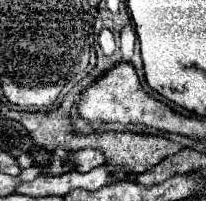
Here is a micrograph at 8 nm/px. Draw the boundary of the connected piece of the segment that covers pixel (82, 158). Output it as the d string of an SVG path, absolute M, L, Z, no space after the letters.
M78 150L76 152L76 158L68 158L68 162L72 162L72 166L78 170L78 172L86 172L86 170L92 170L96 166L102 166L106 162L104 154L100 150Z

